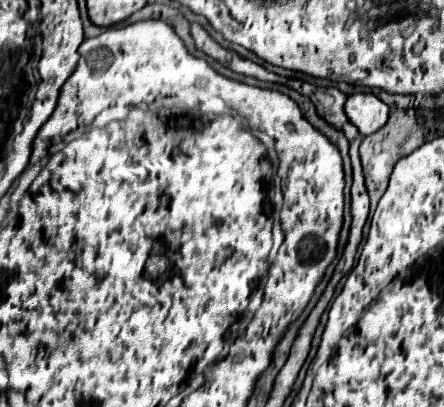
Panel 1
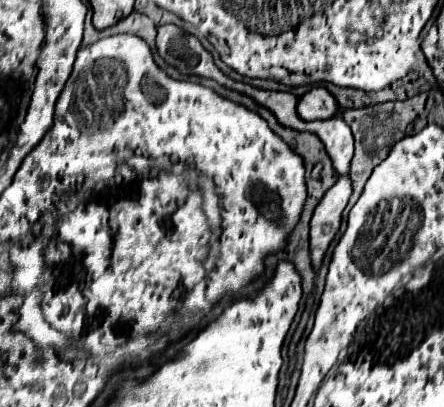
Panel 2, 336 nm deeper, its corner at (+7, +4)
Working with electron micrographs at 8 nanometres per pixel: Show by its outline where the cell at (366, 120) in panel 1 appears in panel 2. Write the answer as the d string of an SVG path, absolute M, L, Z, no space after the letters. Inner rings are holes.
M318 86L300 98L298 112L302 120L324 120L336 116L340 112L340 106L324 86Z

